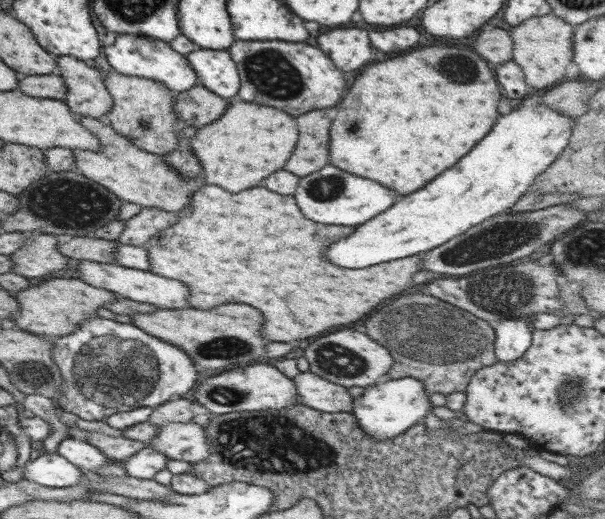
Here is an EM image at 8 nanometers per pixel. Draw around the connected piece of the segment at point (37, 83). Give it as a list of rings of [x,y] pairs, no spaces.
[[[21,75],[17,80],[17,87],[22,94],[34,98],[50,98],[62,100],[66,88],[59,76],[45,75]]]

